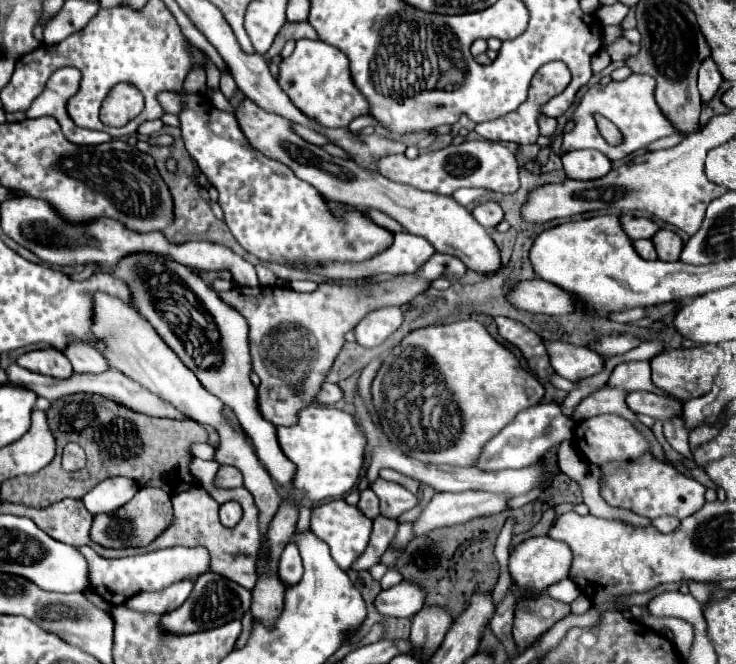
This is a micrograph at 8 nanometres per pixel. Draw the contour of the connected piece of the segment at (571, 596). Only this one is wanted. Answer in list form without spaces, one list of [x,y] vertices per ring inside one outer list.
[[[566,578],[566,580],[560,580],[556,586],[546,588],[546,594],[550,598],[554,598],[554,600],[560,600],[560,602],[570,604],[570,602],[576,600],[576,596],[580,594],[580,590],[578,590],[578,586],[570,578]]]

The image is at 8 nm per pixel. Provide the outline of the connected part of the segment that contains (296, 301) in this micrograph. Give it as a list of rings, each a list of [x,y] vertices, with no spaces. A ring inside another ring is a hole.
[[[436,252],[422,268],[416,278],[398,276],[390,282],[372,286],[370,290],[354,290],[340,286],[318,286],[312,294],[300,294],[278,286],[234,286],[228,292],[218,292],[220,298],[238,310],[248,322],[248,346],[252,356],[252,370],[260,376],[258,386],[258,408],[260,414],[274,426],[290,426],[296,422],[298,410],[312,404],[324,382],[334,358],[338,356],[344,334],[374,308],[400,306],[400,300],[412,300],[412,296],[428,288],[428,280],[446,278],[450,282],[460,280],[466,274],[466,266],[460,258]],[[290,348],[290,352],[288,352]],[[320,348],[320,354],[318,354]]]

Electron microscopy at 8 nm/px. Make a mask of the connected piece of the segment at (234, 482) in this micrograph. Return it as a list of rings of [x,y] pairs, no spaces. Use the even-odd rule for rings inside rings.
[[[222,466],[214,478],[214,484],[220,486],[220,488],[238,488],[242,486],[242,474],[236,470],[236,468],[230,468],[230,466]]]

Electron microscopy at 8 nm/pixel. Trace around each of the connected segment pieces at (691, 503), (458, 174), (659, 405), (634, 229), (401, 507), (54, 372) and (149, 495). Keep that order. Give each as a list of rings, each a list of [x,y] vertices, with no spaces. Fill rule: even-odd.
[[[646,454],[644,458],[638,458],[634,462],[612,462],[608,466],[602,466],[602,472],[606,474],[606,486],[600,492],[602,498],[610,506],[632,510],[634,514],[646,516],[650,520],[658,516],[674,516],[678,520],[684,520],[698,512],[706,502],[706,488],[700,482],[696,482],[694,478],[686,478],[672,466],[664,466],[662,462],[654,460],[652,454]]]
[[[466,140],[458,146],[446,146],[436,152],[420,154],[414,160],[408,160],[404,154],[388,156],[378,162],[378,170],[392,182],[447,196],[458,188],[492,188],[502,194],[510,194],[520,186],[514,154],[504,144],[490,140]]]
[[[630,392],[626,396],[626,404],[632,412],[648,414],[656,420],[668,418],[682,413],[682,404],[675,400],[666,400],[652,392]]]
[[[628,214],[620,216],[620,224],[624,228],[624,232],[628,234],[630,240],[640,240],[640,238],[652,238],[658,230],[658,226],[648,220],[648,218],[634,218]]]
[[[376,478],[370,486],[380,498],[380,514],[386,518],[400,518],[406,510],[412,510],[418,504],[418,498],[396,482]]]
[[[54,348],[28,352],[28,354],[20,356],[16,360],[16,364],[30,372],[46,374],[46,376],[54,376],[54,378],[70,378],[74,374],[68,358],[60,350],[54,350]],[[40,368],[48,368],[48,370],[40,370]]]
[[[140,488],[138,494],[118,508],[112,514],[96,514],[94,524],[90,528],[92,542],[106,548],[126,548],[126,546],[148,546],[164,526],[172,522],[172,504],[170,494],[164,488]]]

